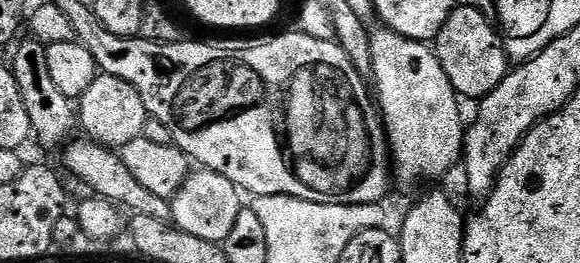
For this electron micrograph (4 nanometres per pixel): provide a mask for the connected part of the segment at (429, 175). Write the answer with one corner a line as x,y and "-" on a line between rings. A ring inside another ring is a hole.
389,28
371,29
371,83
378,99
378,111
386,129
394,176
404,184
415,180
436,180
444,176
464,155
466,121
460,117
461,97
456,95
446,70
427,43
411,40

